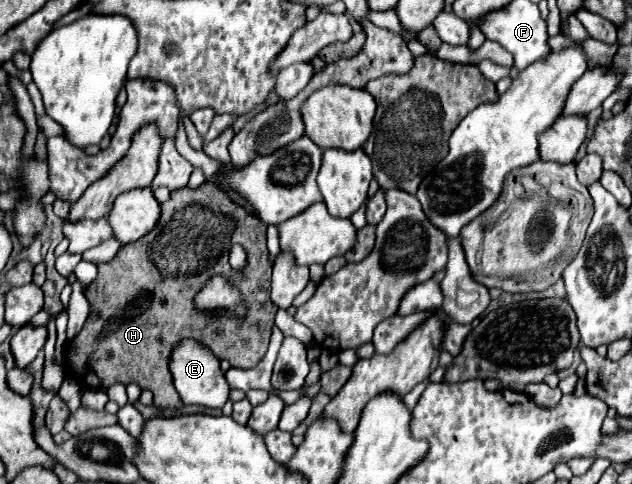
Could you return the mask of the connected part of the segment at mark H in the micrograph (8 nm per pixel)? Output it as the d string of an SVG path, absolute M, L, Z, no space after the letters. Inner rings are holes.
M204 183L196 189L184 187L170 193L170 199L160 205L160 221L154 225L152 231L148 231L144 237L140 237L134 243L128 243L120 247L116 257L108 263L98 265L98 277L92 281L88 289L88 299L96 305L100 311L110 311L110 319L104 317L88 317L82 333L68 345L68 357L66 367L70 369L72 377L78 383L84 383L86 389L108 389L114 383L138 383L142 389L150 389L154 393L154 405L156 407L182 407L182 401L172 385L172 373L168 373L168 357L176 343L182 339L194 339L202 341L202 345L210 347L212 353L218 359L228 359L230 365L240 369L252 369L260 363L260 359L268 351L274 317L278 307L270 301L270 275L272 267L268 261L268 249L266 249L266 225L248 213L244 207L232 203L214 183ZM230 245L244 245L244 251L248 255L246 267L242 271L236 271L236 283L238 287L250 287L250 309L248 317L244 321L222 321L220 325L210 323L206 325L204 317L194 315L194 295L202 289L202 285L214 275L232 275L228 265L228 253Z

